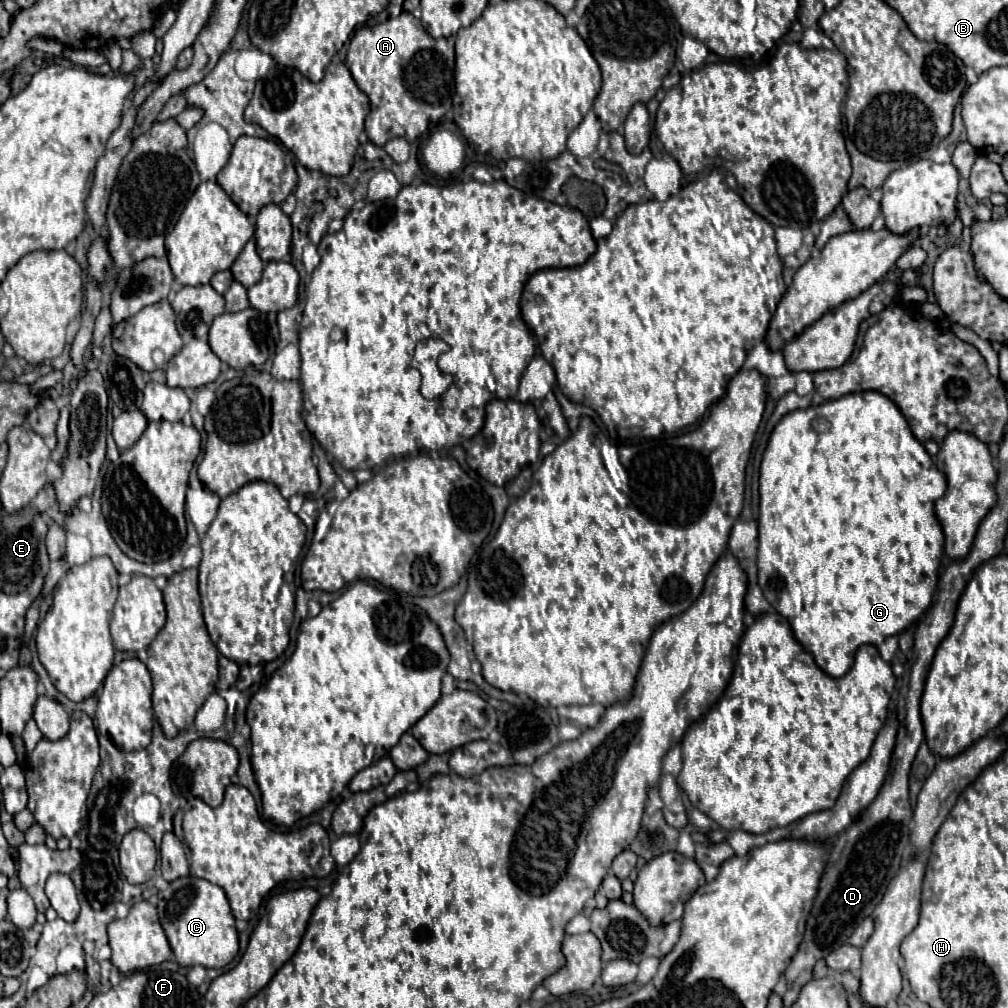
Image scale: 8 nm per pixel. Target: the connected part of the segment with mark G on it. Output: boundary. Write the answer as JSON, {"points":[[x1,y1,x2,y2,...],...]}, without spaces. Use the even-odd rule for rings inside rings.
{"points":[[858,392,836,400,828,400,820,406,788,412,774,428,760,464,760,512,758,512,758,584,770,604,790,622,796,640,814,656,818,668,828,676,844,676,854,664,854,654,862,644,882,644,884,638,894,636,908,628,932,605,932,596,938,586,938,566,944,554,942,526,934,514,934,502,944,494,946,478,938,472,936,464,924,450,924,446,910,434,908,422,902,412,878,392],[822,418,828,422,826,432,818,432,814,422]]}

